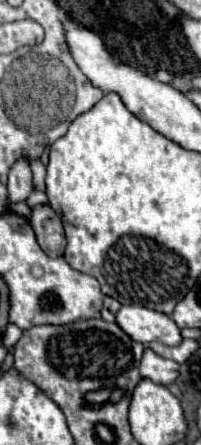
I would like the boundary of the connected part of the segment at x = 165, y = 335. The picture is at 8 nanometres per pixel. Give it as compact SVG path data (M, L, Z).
M122 306L116 322L130 338L142 344L158 340L166 346L178 346L182 342L180 328L170 316L144 306Z

